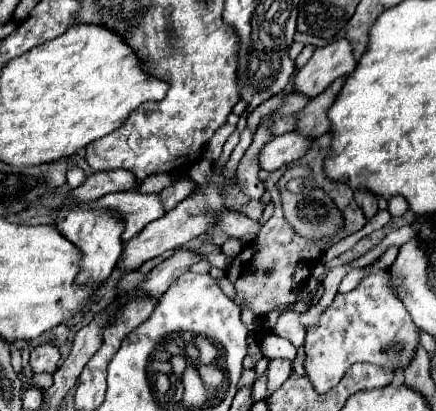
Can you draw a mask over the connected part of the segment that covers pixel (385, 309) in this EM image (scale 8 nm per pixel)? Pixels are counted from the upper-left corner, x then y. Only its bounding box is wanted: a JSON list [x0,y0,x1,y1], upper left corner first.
[304,270,420,392]

